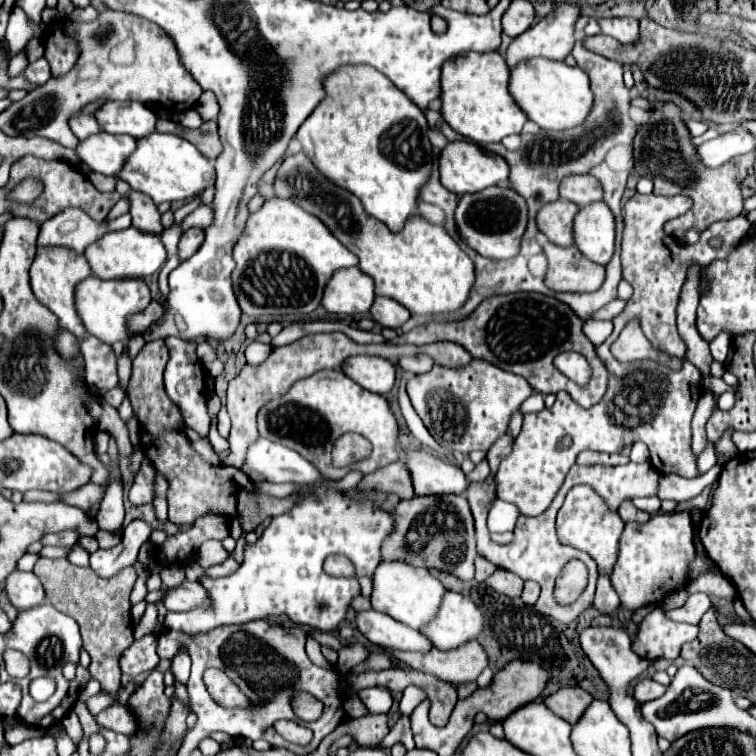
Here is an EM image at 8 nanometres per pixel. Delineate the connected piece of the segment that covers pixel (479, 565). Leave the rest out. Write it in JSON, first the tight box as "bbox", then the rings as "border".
{"bbox":[476,557,496,581],"border":[[[482,557],[476,559],[476,581],[484,581],[494,571],[496,571],[496,567],[490,565],[486,559],[482,559]]]}

